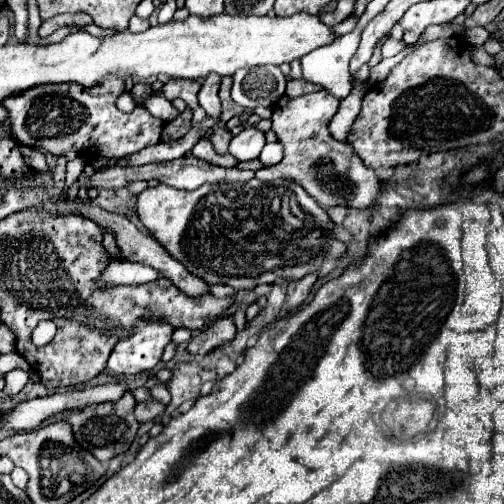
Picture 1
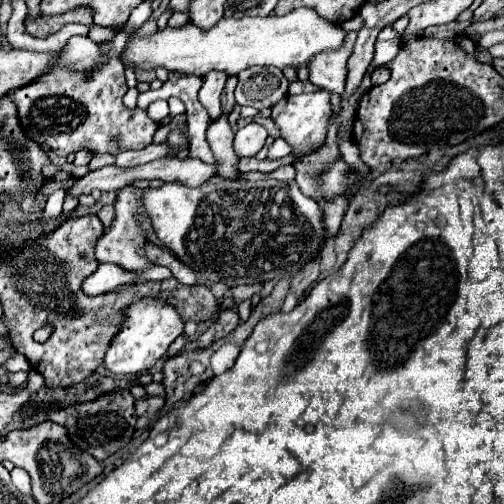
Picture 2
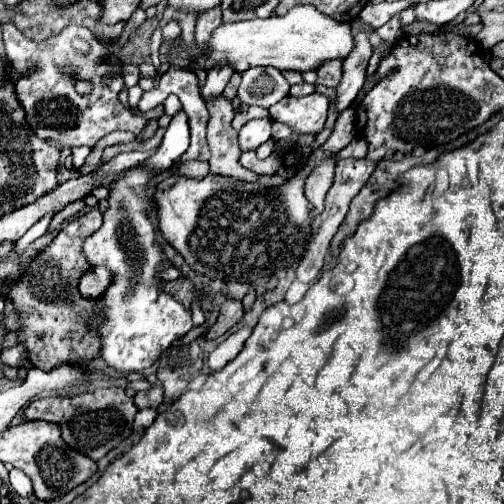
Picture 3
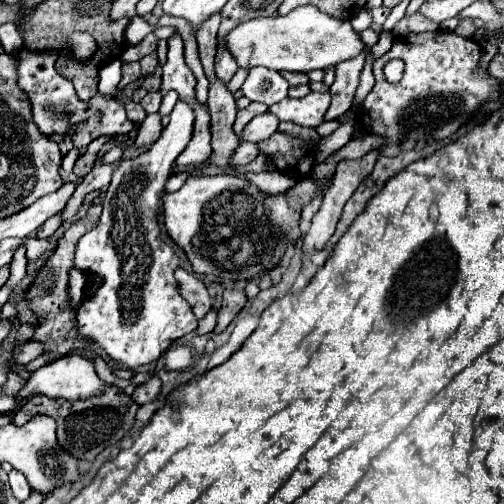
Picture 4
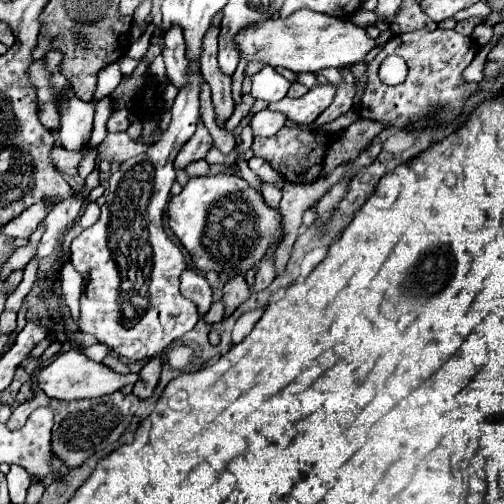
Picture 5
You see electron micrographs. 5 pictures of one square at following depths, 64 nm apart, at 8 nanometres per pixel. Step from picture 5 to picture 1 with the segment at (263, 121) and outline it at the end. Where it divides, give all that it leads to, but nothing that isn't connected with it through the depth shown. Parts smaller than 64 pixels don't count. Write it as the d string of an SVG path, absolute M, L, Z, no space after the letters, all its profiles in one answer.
M248 126L246 130L242 130L240 134L236 134L230 142L228 152L238 160L238 162L246 162L246 160L256 160L264 148L266 140L264 134L252 126Z

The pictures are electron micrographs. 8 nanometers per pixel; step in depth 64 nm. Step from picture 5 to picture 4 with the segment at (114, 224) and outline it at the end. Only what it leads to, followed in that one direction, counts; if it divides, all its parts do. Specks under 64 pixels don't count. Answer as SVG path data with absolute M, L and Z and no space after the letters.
M178 102L170 114L170 124L152 148L136 158L122 160L104 196L98 226L80 238L76 248L76 268L88 276L96 274L100 280L100 288L88 294L78 310L78 330L92 338L112 362L128 370L156 362L174 340L198 326L190 304L176 288L174 268L180 266L178 256L162 240L156 220L164 184L178 154L190 142L192 120L188 104Z

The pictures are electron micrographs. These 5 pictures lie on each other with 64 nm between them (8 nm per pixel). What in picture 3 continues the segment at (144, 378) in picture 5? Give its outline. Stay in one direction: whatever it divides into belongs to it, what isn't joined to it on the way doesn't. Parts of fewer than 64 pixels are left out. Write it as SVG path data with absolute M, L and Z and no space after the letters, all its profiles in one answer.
M154 386L148 392L138 392L134 396L134 404L136 404L138 410L142 410L142 408L158 408L162 404L162 398L164 398L162 396L162 388Z

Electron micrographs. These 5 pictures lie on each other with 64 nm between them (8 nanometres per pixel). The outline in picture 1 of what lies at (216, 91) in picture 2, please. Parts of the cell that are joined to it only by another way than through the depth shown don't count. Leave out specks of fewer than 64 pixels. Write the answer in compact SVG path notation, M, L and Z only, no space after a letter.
M210 74L204 80L204 84L202 84L200 92L198 92L198 102L206 110L206 114L210 114L210 116L220 116L222 114L220 98L218 98L218 86L220 86L220 76Z

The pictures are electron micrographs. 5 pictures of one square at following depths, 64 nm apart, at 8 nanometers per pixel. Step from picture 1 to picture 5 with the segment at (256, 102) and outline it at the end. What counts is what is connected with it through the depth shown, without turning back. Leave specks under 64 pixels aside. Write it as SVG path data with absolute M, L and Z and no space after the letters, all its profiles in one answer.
M264 66L260 68L252 78L252 88L250 88L250 96L256 100L266 100L266 102L278 102L286 96L290 82L278 74L274 68Z

